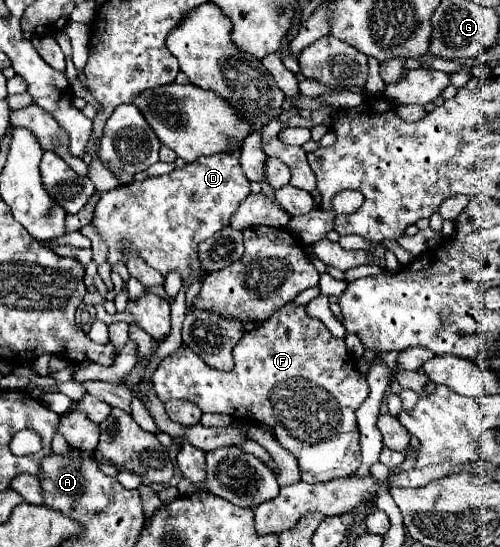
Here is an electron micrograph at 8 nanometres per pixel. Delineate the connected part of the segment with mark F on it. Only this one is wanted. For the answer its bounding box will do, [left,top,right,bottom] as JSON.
[153,305,369,483]

